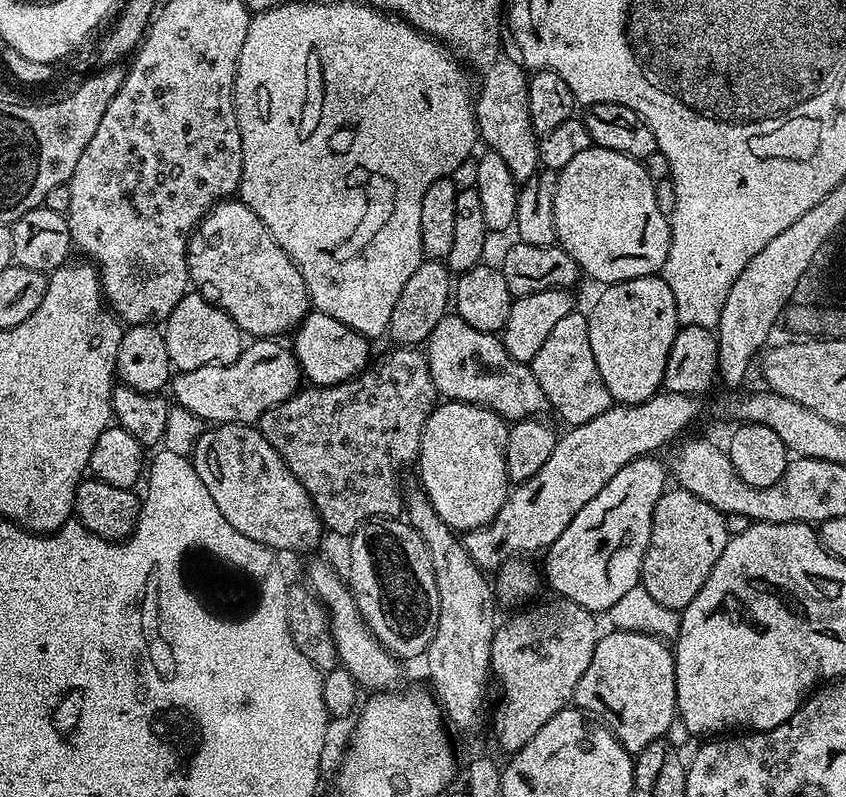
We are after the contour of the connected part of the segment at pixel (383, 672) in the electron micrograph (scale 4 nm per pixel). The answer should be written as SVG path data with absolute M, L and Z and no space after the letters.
M316 560L308 568L307 587L311 588L316 599L324 605L328 613L328 625L332 627L332 641L336 647L337 661L352 675L361 689L372 688L373 693L395 689L400 680L401 661L387 652L374 638L374 634L364 624L352 592L348 589L345 577L340 576L328 564Z

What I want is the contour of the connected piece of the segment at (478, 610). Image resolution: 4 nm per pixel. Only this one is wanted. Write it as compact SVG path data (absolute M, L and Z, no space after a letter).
M419 487L409 492L407 489L406 520L428 547L430 562L434 566L434 582L438 586L438 626L434 630L434 638L430 638L426 653L427 683L447 723L460 732L472 732L480 722L484 686L490 682L492 639L498 627L494 588L464 549L463 539L450 525L442 522L438 510L434 510L428 495Z

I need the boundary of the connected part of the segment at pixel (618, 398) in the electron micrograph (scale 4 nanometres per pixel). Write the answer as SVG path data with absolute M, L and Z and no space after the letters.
M659 275L643 276L621 284L609 284L596 300L592 312L587 313L590 350L594 350L594 362L598 362L598 374L606 382L616 404L641 404L661 391L666 370L666 358L678 331L674 294Z

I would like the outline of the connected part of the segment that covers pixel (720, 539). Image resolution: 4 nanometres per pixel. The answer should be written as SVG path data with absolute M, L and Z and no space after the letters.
M676 486L664 491L658 498L658 506L654 506L654 518L650 530L650 542L642 562L640 571L640 584L650 594L650 598L661 606L682 610L690 602L694 602L694 594L702 590L706 578L710 578L710 570L714 570L714 562L722 558L722 550L726 550L728 531L724 521L725 513L719 512L710 502L702 502L694 494L690 494L685 488Z

